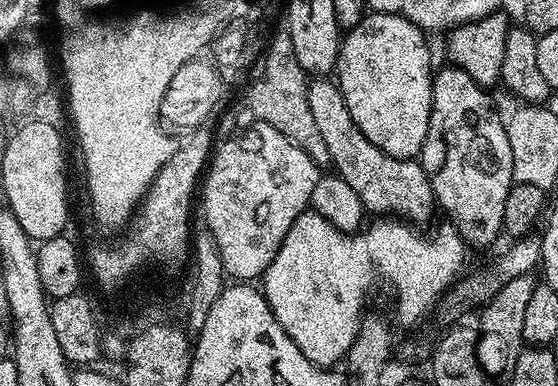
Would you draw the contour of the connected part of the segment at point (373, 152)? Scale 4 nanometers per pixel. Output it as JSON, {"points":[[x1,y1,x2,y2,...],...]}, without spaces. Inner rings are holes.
{"points":[[314,79,307,90,307,102,311,102,311,114,319,125,323,142,327,142,332,171,341,176,355,194,359,194,366,213,377,218,400,218,414,226,425,226,421,224,432,218,435,201,433,187,420,159,395,158,379,150,375,142,367,142,363,130,355,126,347,110,347,102,332,79]]}

